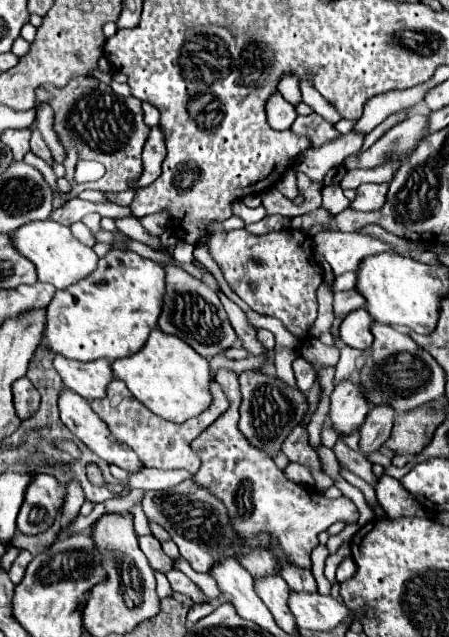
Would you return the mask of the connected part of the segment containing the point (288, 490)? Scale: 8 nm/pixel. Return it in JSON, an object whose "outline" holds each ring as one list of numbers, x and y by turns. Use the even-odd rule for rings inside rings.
{"outline":[[220,369,214,377,216,383,222,385,224,395,228,397,228,411,224,419,214,421,214,425,206,427,192,443,192,451,200,457,202,465,198,473,192,477,196,485,204,487,228,509,230,525,242,539,246,547,254,537,266,533,276,541,272,549,248,547,248,551,238,555,240,565,252,573,256,579,264,579,268,575,276,575,278,567,286,561,294,567,310,567,310,553,318,545,318,533,326,531,332,523,344,521,346,525,358,521,358,509,348,497,326,499,310,487,296,485,286,479,284,473,276,467,276,463,268,457,268,453,256,445,252,445,242,431,238,429,240,419,240,403,242,395,238,389,238,375,226,369],[274,525,274,527,268,527],[280,551,280,555,276,553]]}

